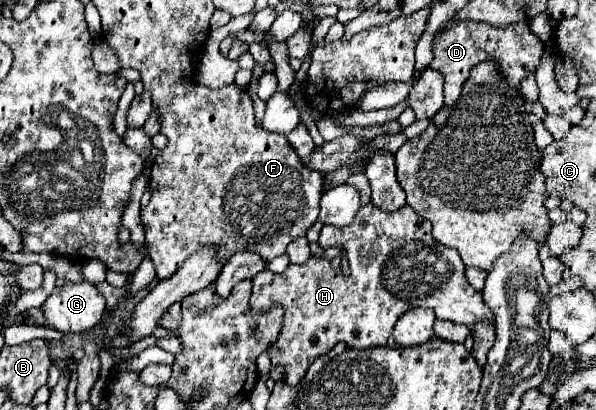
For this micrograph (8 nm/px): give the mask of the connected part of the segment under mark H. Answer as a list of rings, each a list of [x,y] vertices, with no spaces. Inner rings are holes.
[[[371,202],[363,206],[355,218],[355,222],[347,228],[323,226],[319,236],[321,248],[343,248],[349,258],[349,274],[341,268],[333,268],[329,258],[311,256],[305,264],[289,264],[281,274],[271,270],[263,270],[253,278],[253,294],[251,308],[257,312],[267,312],[271,306],[283,308],[283,328],[277,340],[267,348],[273,368],[285,368],[285,382],[289,386],[297,386],[305,376],[309,364],[329,352],[337,342],[345,342],[347,348],[371,348],[385,346],[391,338],[391,330],[395,328],[397,318],[401,318],[407,310],[413,308],[431,308],[439,320],[451,320],[455,324],[463,324],[469,330],[475,328],[477,322],[495,322],[495,314],[483,302],[483,294],[477,292],[465,278],[465,266],[455,248],[447,248],[431,236],[431,222],[415,214],[411,206],[403,206],[403,210],[385,212],[373,206]]]

